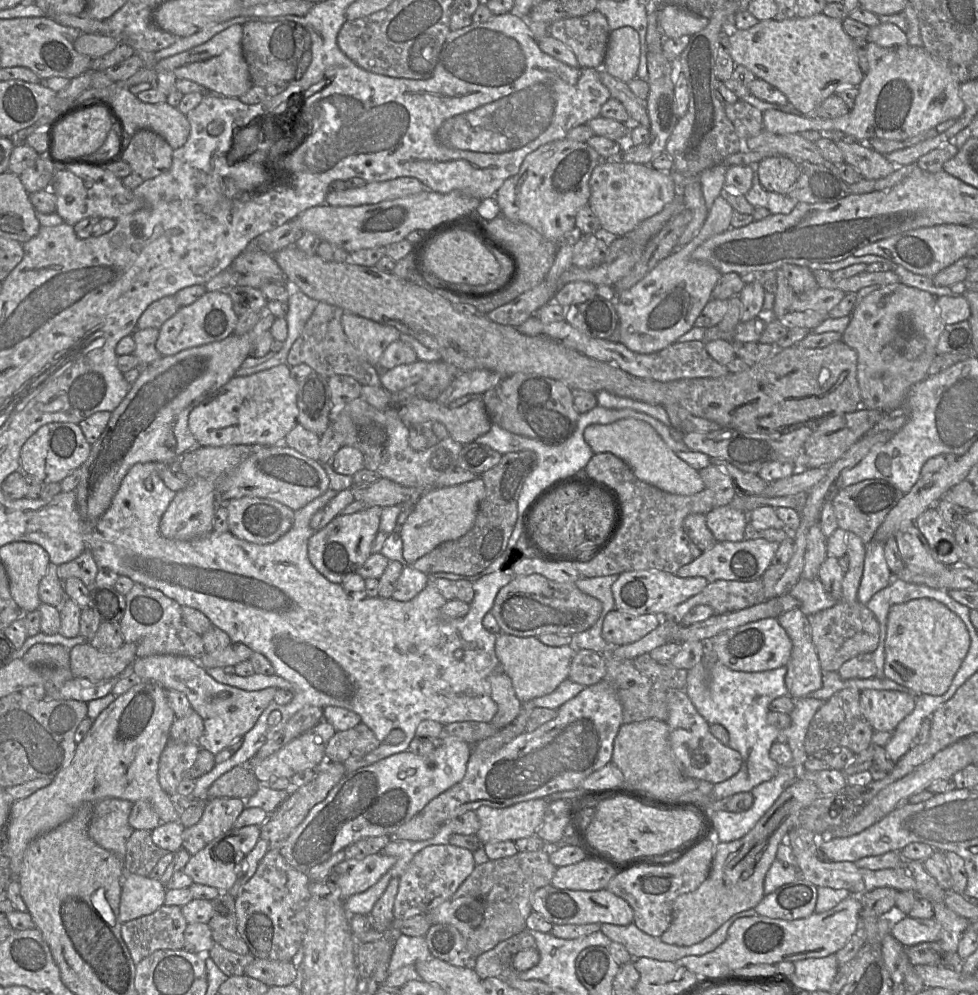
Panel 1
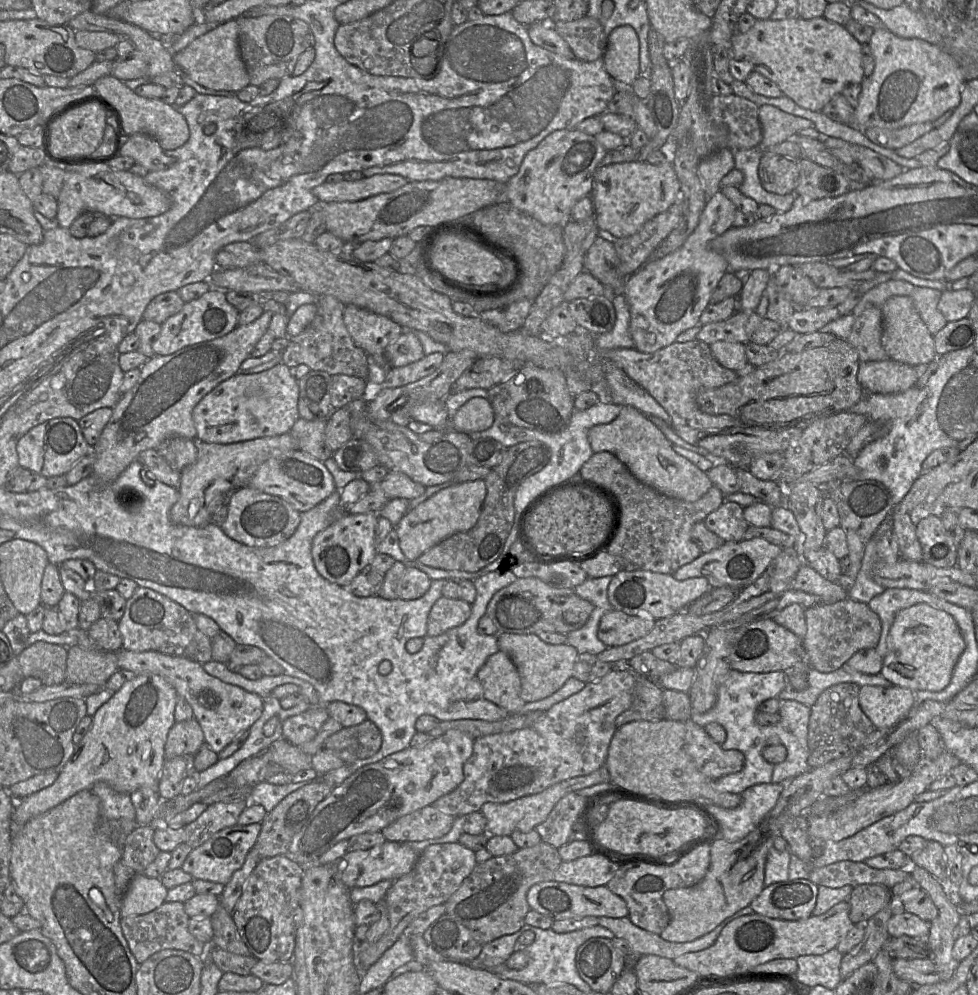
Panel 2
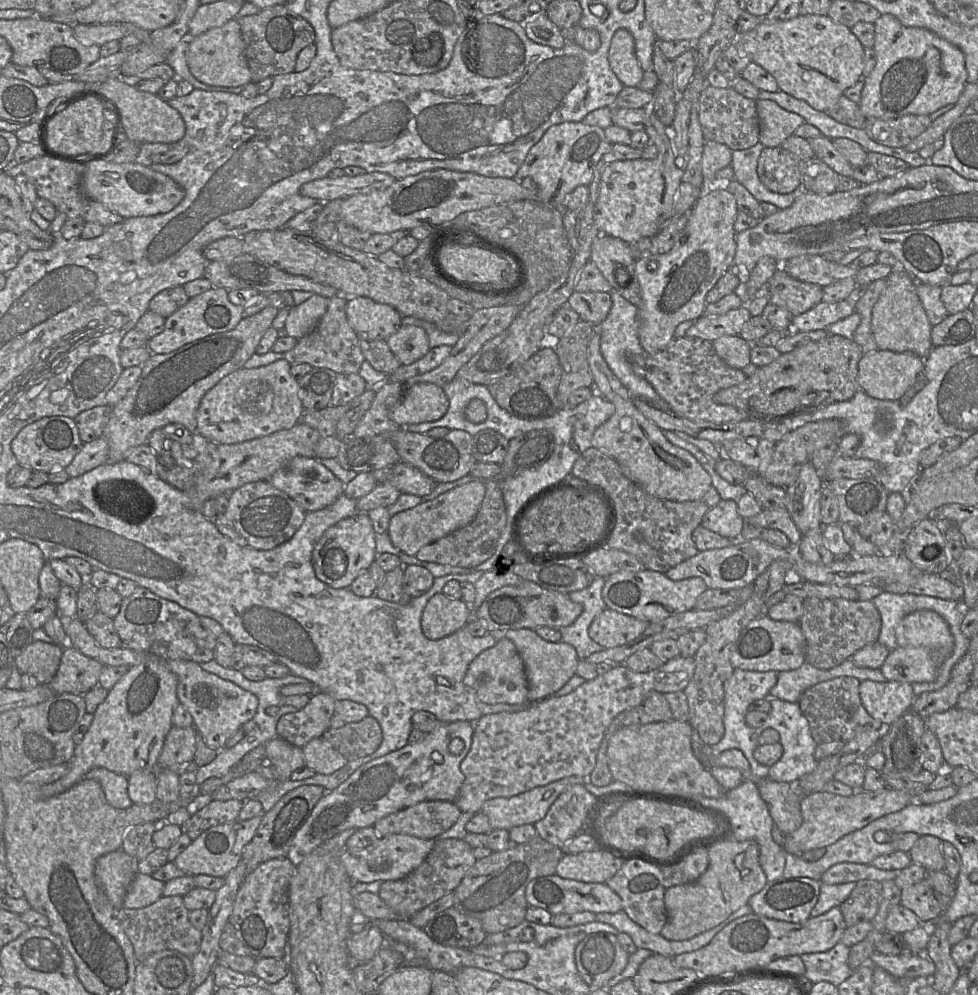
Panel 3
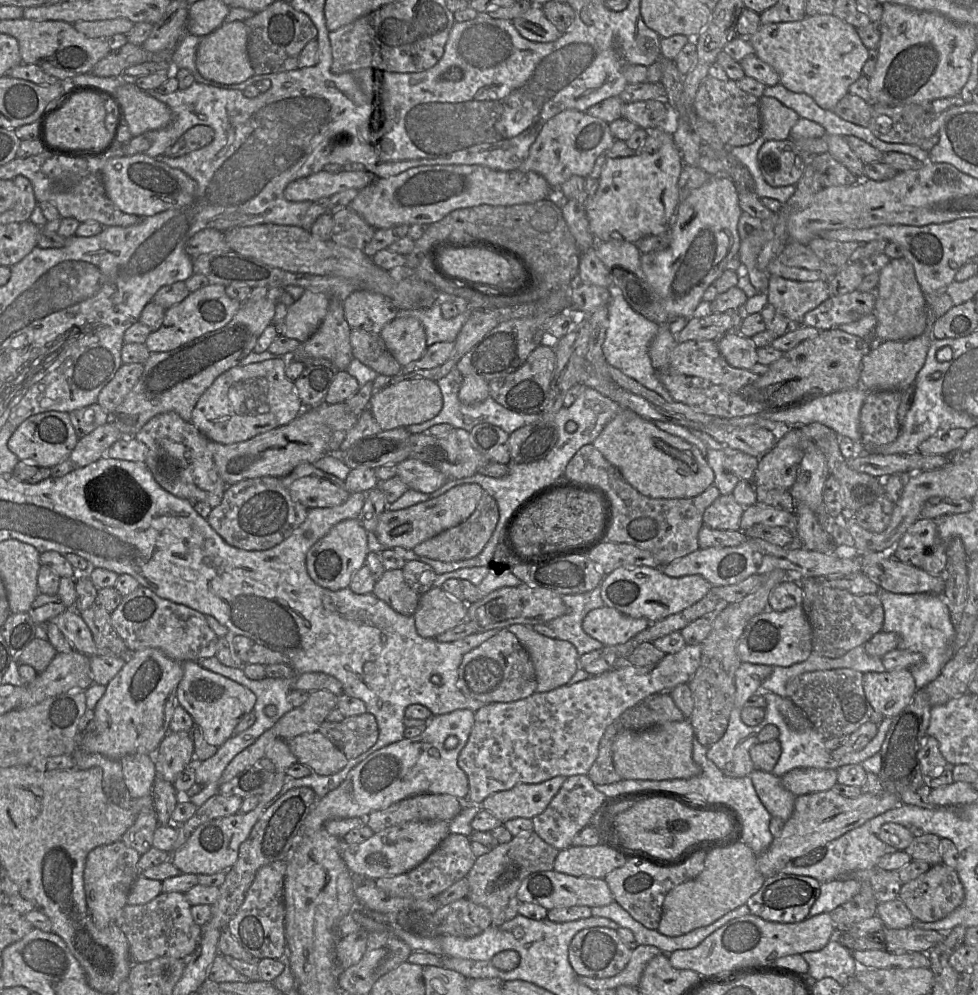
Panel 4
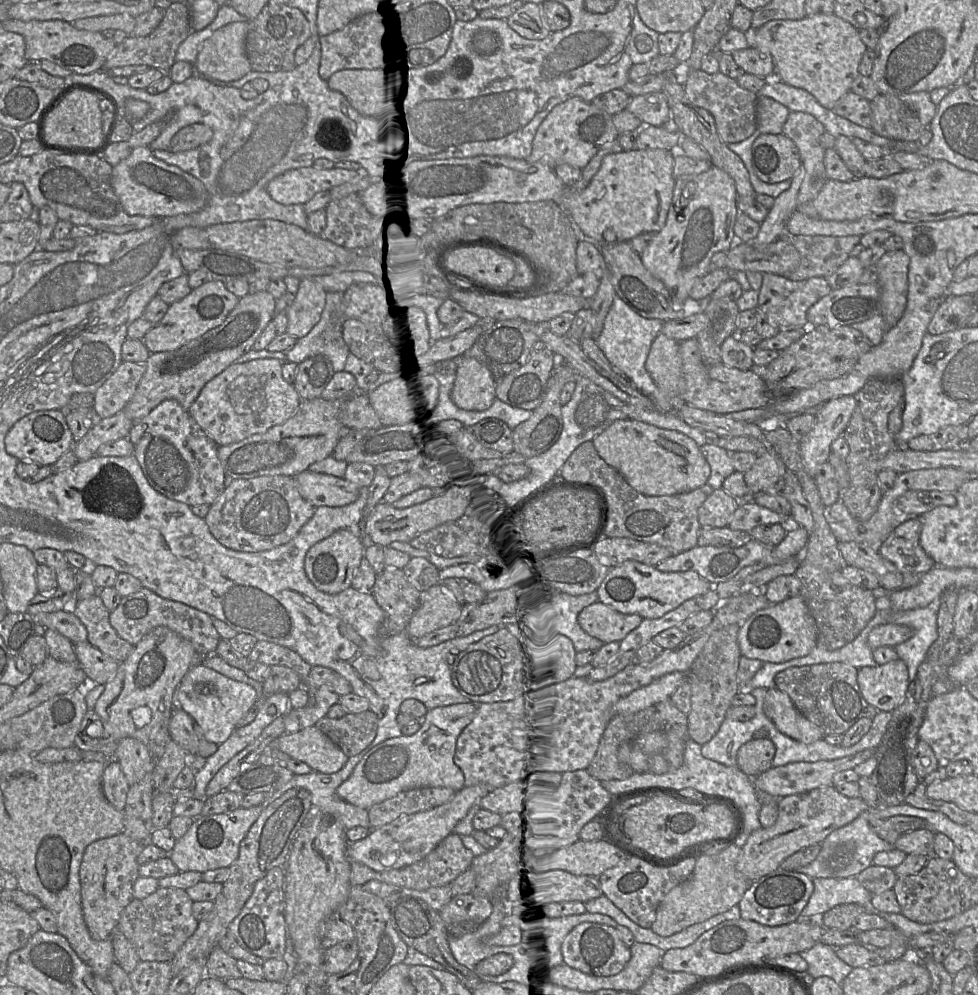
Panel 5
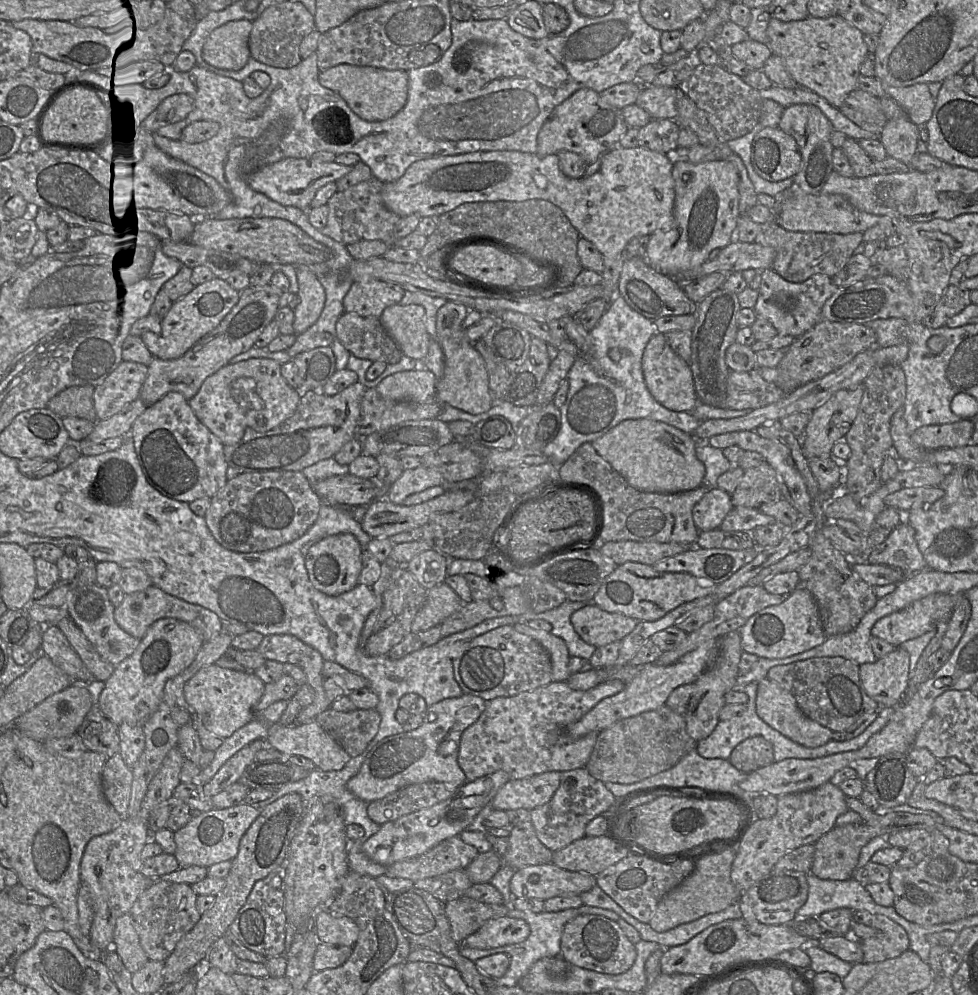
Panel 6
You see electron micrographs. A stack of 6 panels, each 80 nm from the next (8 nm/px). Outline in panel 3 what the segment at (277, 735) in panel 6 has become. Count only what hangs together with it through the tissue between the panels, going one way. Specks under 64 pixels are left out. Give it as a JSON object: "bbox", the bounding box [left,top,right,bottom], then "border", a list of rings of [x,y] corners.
{"bbox":[302,737,348,775],"border":[[[323,737],[314,738],[302,747],[305,764],[318,774],[329,775],[348,763]]]}

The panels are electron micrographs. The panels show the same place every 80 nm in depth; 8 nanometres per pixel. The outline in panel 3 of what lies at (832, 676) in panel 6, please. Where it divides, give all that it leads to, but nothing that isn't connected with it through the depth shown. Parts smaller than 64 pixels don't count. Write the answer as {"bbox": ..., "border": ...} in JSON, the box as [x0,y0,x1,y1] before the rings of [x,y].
{"bbox":[798,677,883,745],"border":[[[837,677],[806,689],[798,704],[809,722],[811,735],[817,745],[831,742],[848,742],[858,733],[878,730],[883,723],[874,719],[864,708],[860,697],[861,681],[855,677]]]}

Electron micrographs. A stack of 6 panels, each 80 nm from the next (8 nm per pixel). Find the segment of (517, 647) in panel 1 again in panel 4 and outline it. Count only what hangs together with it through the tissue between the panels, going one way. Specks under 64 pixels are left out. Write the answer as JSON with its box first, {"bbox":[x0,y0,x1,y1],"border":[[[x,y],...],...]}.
{"bbox":[507,624,579,693],"border":[[[513,624],[507,627],[528,652],[536,673],[536,692],[543,693],[566,685],[579,668],[579,655],[568,641],[549,638],[536,632],[532,626]]]}

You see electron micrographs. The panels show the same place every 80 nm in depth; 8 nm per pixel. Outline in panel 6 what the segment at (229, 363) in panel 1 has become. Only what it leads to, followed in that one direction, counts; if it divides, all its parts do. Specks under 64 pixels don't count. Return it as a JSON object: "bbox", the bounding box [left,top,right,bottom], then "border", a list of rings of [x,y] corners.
{"bbox":[139,283,281,406],"border":[[[270,283],[264,286],[248,286],[239,292],[239,300],[219,325],[202,337],[182,356],[163,360],[153,357],[148,365],[147,377],[139,398],[150,406],[169,392],[179,392],[189,401],[199,391],[204,380],[230,363],[230,360],[252,348],[265,327],[274,319],[278,310],[281,291]]]}

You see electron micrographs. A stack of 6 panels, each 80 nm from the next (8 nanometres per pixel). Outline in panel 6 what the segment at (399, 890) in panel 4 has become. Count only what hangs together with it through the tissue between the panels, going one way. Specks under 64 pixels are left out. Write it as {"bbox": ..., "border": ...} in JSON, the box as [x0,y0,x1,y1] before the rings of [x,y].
{"bbox":[385,835,478,883],"border":[[[456,835],[441,841],[420,856],[392,864],[387,867],[385,875],[390,878],[409,879],[415,883],[419,880],[436,877],[453,870],[466,869],[477,855],[478,851],[474,846],[466,844]]]}

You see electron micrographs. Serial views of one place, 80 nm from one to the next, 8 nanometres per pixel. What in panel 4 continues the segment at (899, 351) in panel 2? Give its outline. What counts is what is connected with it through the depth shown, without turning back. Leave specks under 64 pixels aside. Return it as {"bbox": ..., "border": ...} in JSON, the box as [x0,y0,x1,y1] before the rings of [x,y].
{"bbox":[871,258,928,345],"border":[[[904,258],[891,259],[879,272],[879,282],[875,291],[876,302],[873,314],[877,319],[874,329],[874,341],[871,345],[883,341],[907,341],[924,333],[928,324],[928,304],[915,277],[912,265]]]}

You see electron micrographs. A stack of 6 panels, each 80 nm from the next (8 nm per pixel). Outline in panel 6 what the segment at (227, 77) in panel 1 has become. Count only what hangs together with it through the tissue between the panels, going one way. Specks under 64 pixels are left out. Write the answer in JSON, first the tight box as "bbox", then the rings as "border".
{"bbox":[204,20,251,69],"border":[[[249,20],[230,21],[216,28],[204,43],[204,61],[218,69],[242,69],[251,56],[248,47],[251,30]]]}

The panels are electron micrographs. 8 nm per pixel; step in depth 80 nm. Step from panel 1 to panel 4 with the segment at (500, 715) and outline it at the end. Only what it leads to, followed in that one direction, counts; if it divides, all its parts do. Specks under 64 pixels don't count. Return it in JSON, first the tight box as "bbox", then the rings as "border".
{"bbox":[457,628,536,704],"border":[[[502,628],[463,656],[458,668],[457,687],[465,696],[485,704],[513,702],[536,692],[535,668],[518,638],[507,628]]]}

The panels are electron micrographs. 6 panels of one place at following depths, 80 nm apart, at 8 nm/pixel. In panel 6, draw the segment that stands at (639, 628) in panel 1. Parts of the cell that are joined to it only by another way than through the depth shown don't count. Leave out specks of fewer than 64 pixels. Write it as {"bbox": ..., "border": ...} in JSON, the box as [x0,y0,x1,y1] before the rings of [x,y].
{"bbox":[570,603,639,647],"border":[[[593,603],[575,611],[570,620],[581,639],[594,647],[621,641],[639,622],[623,614],[609,613]]]}

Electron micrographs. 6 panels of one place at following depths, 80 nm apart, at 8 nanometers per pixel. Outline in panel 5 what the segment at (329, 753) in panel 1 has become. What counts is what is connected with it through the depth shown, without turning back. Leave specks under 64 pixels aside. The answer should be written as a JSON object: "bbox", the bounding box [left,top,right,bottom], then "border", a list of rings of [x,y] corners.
{"bbox":[315,712,378,757],"border":[[[374,712],[347,713],[341,718],[325,716],[315,725],[328,736],[347,757],[352,757],[368,747],[378,731],[378,718]]]}

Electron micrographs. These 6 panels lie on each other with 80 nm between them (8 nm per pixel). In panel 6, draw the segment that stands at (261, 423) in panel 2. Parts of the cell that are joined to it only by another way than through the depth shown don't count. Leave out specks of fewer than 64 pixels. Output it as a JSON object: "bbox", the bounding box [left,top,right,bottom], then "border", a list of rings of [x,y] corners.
{"bbox":[188,358,301,446],"border":[[[250,358],[229,363],[207,377],[188,404],[198,420],[223,445],[229,446],[242,439],[247,427],[266,432],[280,425],[296,410],[301,393],[287,384],[278,362],[267,358]]]}

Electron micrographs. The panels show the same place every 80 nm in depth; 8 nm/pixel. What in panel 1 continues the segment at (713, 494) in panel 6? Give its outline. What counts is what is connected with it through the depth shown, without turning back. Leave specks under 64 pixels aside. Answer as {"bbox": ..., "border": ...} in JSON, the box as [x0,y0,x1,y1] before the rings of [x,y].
{"bbox":[706,505,747,542],"border":[[[731,505],[713,508],[706,514],[706,523],[717,542],[744,540],[747,513]]]}

